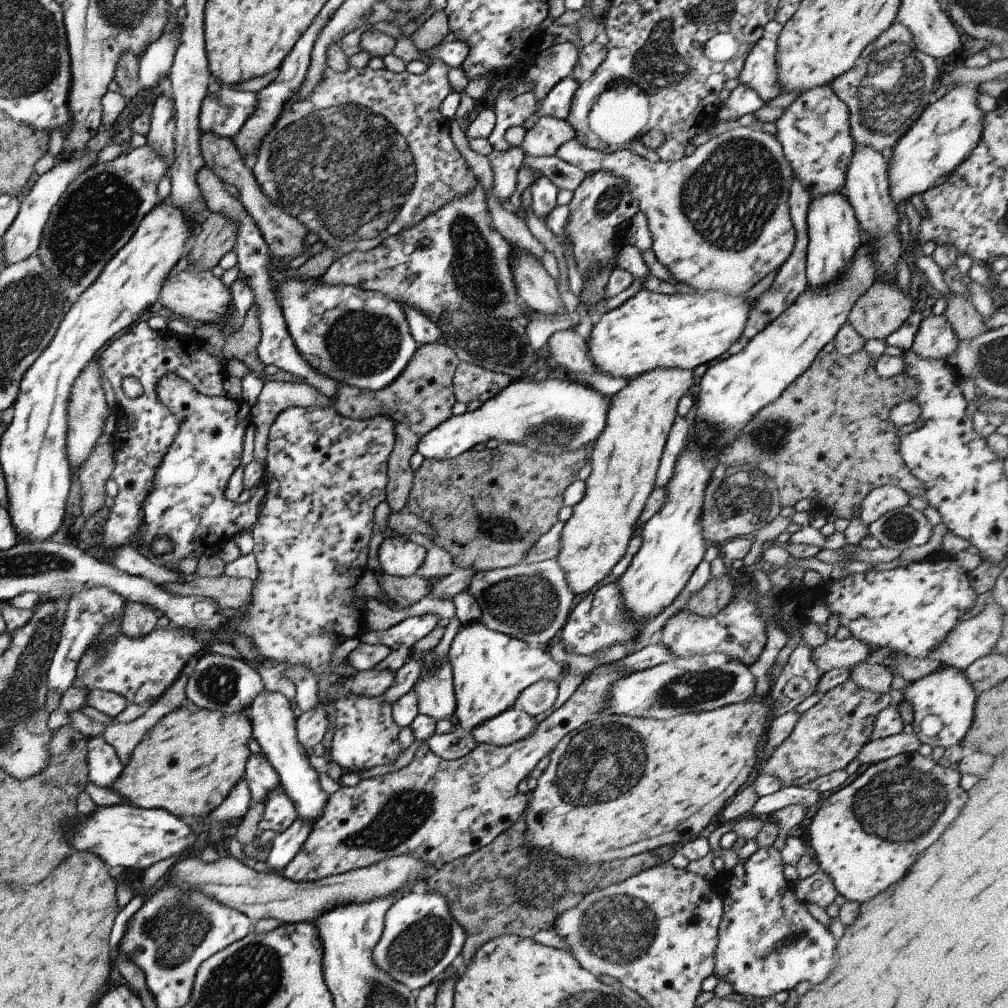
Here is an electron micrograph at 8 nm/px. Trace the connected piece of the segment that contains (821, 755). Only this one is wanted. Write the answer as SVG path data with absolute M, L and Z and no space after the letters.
M849 679L844 680L822 694L816 704L798 716L787 738L784 738L781 744L773 749L772 755L763 762L761 772L783 778L785 782L797 780L797 784L806 784L814 778L844 769L857 756L864 744L871 740L870 736L877 713L881 712L889 704L889 701L887 693L874 693L859 688Z

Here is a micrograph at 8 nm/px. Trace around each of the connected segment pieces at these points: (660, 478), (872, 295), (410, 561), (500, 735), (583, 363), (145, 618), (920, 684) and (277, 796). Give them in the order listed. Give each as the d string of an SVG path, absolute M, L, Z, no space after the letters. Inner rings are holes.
M675 415L665 441L654 480L655 487L664 487L674 471L678 454L684 448L686 434L691 426L684 417Z
M873 281L873 284L864 292L851 307L846 321L851 324L855 332L864 340L884 339L894 330L897 330L905 319L912 313L913 299L899 289L896 282Z
M397 535L383 538L376 555L382 573L405 576L414 574L425 553L425 547Z
M513 706L472 728L469 733L477 745L502 747L524 739L537 725L532 716Z
M569 329L557 331L547 339L550 362L571 372L598 373L586 353L585 341Z
M127 601L122 606L120 620L121 634L130 639L140 639L147 636L156 626L158 614L147 605Z
M941 665L933 672L911 681L905 688L902 688L901 692L902 698L911 704L912 732L915 733L920 743L929 744L930 747L943 746L943 748L960 744L962 736L969 730L973 720L977 696L963 670L953 665ZM925 716L937 716L941 720L941 730L935 736L925 736L919 731L919 722Z
M280 784L267 792L262 803L263 814L257 822L258 831L273 830L274 833L280 833L297 817L293 801L284 794Z

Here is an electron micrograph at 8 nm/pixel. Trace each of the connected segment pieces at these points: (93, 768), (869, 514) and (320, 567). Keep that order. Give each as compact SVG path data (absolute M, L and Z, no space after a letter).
M88 737L86 742L88 781L99 788L108 788L122 769L115 751L102 737Z
M883 485L869 491L861 502L861 518L864 525L871 524L891 509L900 509L911 500L910 494L895 485Z
M333 406L326 407L325 409L319 409L319 408L304 408L304 407L289 407L285 410L282 410L276 417L275 420L271 423L271 426L268 430L267 435L267 442L266 442L266 455L263 462L263 478L261 478L261 486L264 487L264 497L262 500L262 504L259 508L259 514L257 515L257 518L255 519L255 522L253 525L253 531L250 535L254 545L252 547L252 553L256 560L256 565L258 568L258 577L254 580L253 586L252 586L252 596L250 597L250 602L248 603L248 607L245 610L246 616L244 618L241 618L241 620L234 620L232 618L229 618L229 624L227 627L224 627L222 629L222 634L215 637L214 635L211 635L210 637L216 641L219 642L226 642L226 632L233 631L234 633L244 634L248 636L248 639L252 642L252 645L257 649L257 652L260 654L260 657L265 657L266 659L269 659L271 664L276 665L279 662L285 662L286 668L291 666L292 664L305 664L305 666L308 666L315 674L318 674L320 672L323 672L323 670L327 670L330 673L335 669L329 666L329 656L331 656L331 652L333 652L333 649L339 645L343 640L350 639L352 637L358 637L360 634L363 634L364 632L367 632L369 628L366 626L366 622L363 618L363 611L362 607L360 606L360 601L357 598L352 598L351 592L349 591L349 588L353 586L356 582L356 580L361 576L363 572L365 572L365 561L367 560L367 542L369 542L369 538L371 537L371 530L374 527L373 523L373 510L375 510L375 506L379 504L379 502L385 500L386 494L384 493L384 488L387 482L387 459L389 456L389 453L391 452L391 449L394 445L394 422L391 420L391 418L386 417L385 415L382 415L379 413L378 415L366 418L365 420L361 419L350 419L347 417L342 417L340 414L337 414L334 411Z

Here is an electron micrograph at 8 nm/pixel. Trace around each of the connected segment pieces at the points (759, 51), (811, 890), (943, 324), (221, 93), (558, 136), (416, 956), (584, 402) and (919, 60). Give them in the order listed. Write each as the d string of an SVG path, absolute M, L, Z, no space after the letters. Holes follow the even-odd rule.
M761 37L743 61L736 76L739 85L756 92L763 104L781 94L776 73L776 42Z
M819 869L810 877L799 879L795 886L795 896L803 904L813 903L822 909L832 902L837 893L831 878Z
M942 314L928 316L919 323L909 351L922 359L943 361L955 350L957 341L956 334Z
M221 85L219 90L202 100L198 128L231 139L253 112L255 103L255 93L230 90L227 85Z
M540 116L531 125L520 144L524 156L550 157L559 146L573 138L571 125L563 119Z
M407 893L387 909L382 933L372 948L372 960L393 980L416 992L441 978L453 958L460 953L464 938L464 930L450 916L446 899L433 893Z
M549 375L544 380L535 381L533 377L525 376L513 379L491 398L482 402L475 410L446 418L435 428L426 432L417 442L416 451L424 459L448 459L459 456L471 449L474 444L483 444L487 440L499 440L502 443L523 445L531 451L539 451L548 455L558 455L564 451L571 452L591 446L601 434L605 426L605 415L610 407L610 396L599 393L593 387L575 380Z
M893 21L865 48L859 60L829 83L835 96L848 108L848 123L855 146L869 145L877 152L897 142L899 136L917 120L929 103L931 92L938 86L935 59L917 50L912 34L903 24ZM899 106L899 118L897 118Z

